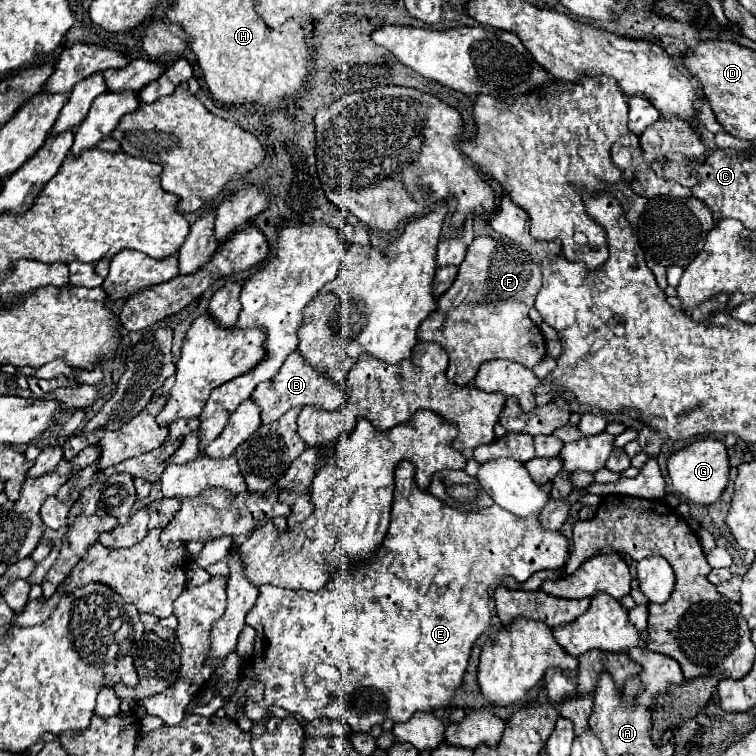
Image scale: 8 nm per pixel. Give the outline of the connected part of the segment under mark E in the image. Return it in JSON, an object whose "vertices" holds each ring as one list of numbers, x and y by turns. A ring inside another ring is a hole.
{"vertices":[[404,460,396,466,396,488,394,488,394,506,392,506,392,516,390,516,390,528,388,528,380,548,376,550,376,554,372,558,368,558,364,562,344,562,344,566,340,566,336,572,330,574,330,580,318,592,310,592,310,590,294,592,294,590,278,588,278,586,272,586,272,584,260,586,258,602,246,614,246,624,250,624,256,630,256,644,254,644,252,664,256,668,258,680,266,684,266,700,262,700,258,704,252,702,252,700,246,700,244,712,252,722,258,722,266,716,266,710,270,706,280,706,280,708,286,708,288,712,300,714,308,722,314,720,314,718,346,720,354,732,370,732,370,728,374,724,384,722,386,718,392,718,394,722,406,722,406,720,412,718,414,712,434,712,434,710,442,708,444,704,448,704,452,700,456,688,462,682,462,676,464,676,464,670,466,670,466,664,468,664,468,658,470,658,472,644,476,642,476,638,480,634,484,634,490,628,492,612,488,610,488,600,490,600,488,588,490,586,496,588,498,580,504,578,504,576,514,576,518,582,524,582,532,576,532,572,538,572,538,570,544,570,544,568,562,568,566,564,566,558,568,558,568,538,562,532,544,530,540,520,538,520,538,514,518,518,512,512,508,512,508,510,504,510,496,504,492,504,490,508,476,510,476,512,454,510,454,508,446,506,444,502,440,502,434,494,420,490,418,484,416,484,416,478,414,478,412,462],[320,664,336,666,336,682,318,680,320,674,322,674,322,670,318,668]]}

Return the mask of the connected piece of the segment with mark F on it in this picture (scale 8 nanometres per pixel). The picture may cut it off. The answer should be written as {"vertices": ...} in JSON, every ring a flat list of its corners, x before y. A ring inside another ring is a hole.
{"vertices":[[480,236,474,238,474,242,468,246,468,254,464,262,458,266,458,276,448,292,444,292,438,298,438,308,420,324,418,328,418,340,420,342,438,342,450,356,448,366,448,380,452,380,458,386,468,386,478,374,478,368,482,362,504,358,518,362,526,368,534,368,538,362,542,362,546,354,544,336,540,328,528,318,528,310,534,306,534,298,542,286,542,272,536,260,510,244,498,242,492,236]]}

